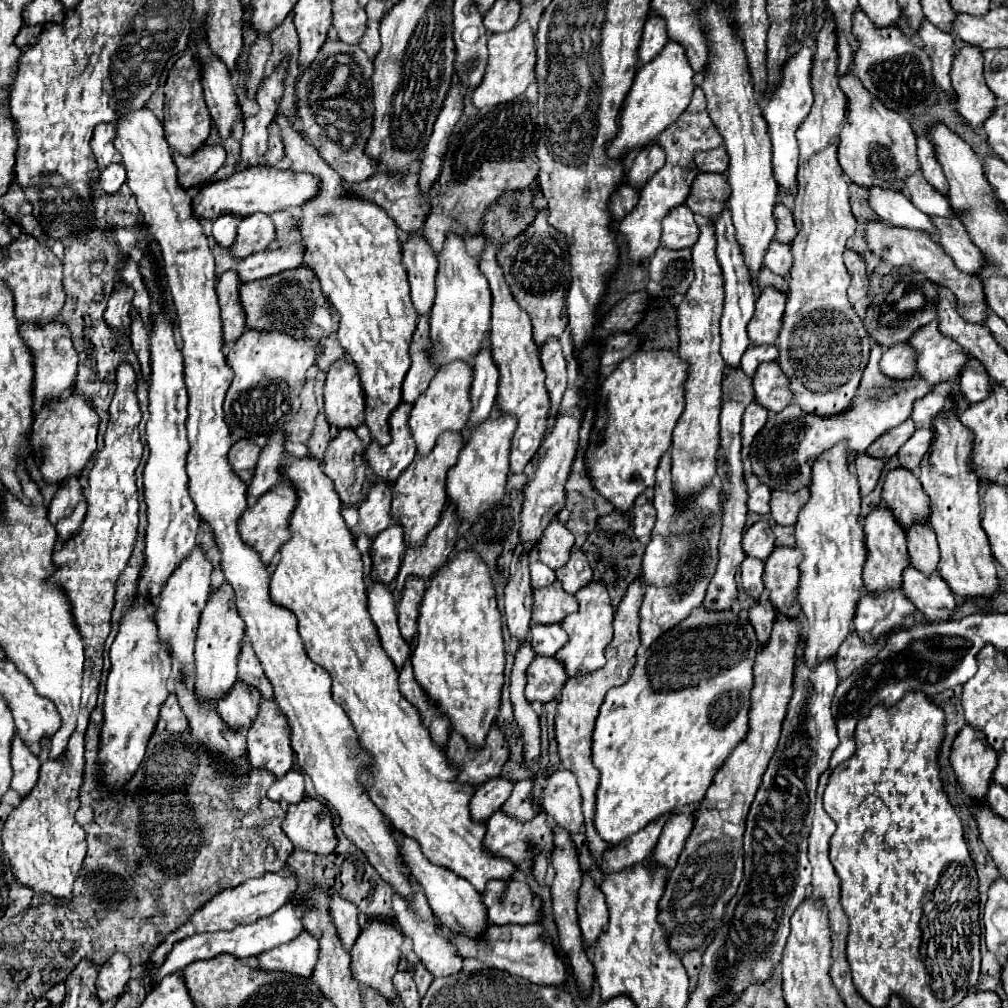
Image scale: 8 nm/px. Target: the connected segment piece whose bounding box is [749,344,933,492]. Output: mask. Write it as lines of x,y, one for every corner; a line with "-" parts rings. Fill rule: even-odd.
871,346
871,358
863,372
859,390
849,404
849,410
835,416
817,416
801,410
797,404
789,404
785,410
771,414
763,430
757,434
757,440
751,444
751,464
753,472
763,484
769,484
771,490
797,492
811,486
811,468
821,456
839,442
849,442
849,454
865,454
869,444
873,444
889,428
903,424
913,410
913,400
927,396
933,390
933,384
925,382
919,374
907,380
893,380
879,370
881,346
-
805,470
805,478
803,478

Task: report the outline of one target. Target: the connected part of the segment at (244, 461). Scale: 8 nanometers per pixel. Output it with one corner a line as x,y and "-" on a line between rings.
239,440
237,444
233,444
233,448
229,450
229,462
233,464
233,470
239,474
239,478
243,482
251,482
253,474
255,474
255,466
257,466
257,458
259,458
261,448
257,444
253,444
251,440

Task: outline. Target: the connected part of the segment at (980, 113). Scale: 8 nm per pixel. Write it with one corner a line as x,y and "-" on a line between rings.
965,46
955,54
951,70
953,90
957,92
957,112
967,126
983,126
997,108
993,92
983,78
983,54
979,48

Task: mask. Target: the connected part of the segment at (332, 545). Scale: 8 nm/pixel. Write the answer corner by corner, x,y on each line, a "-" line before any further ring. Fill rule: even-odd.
291,454
287,456
289,464
283,468
285,480
291,480
297,488
299,504
291,516
291,540
281,548
281,562
277,564
271,576
271,600
279,606
285,606
295,612
299,620
299,636
305,644
307,656
325,668
333,680
333,700
345,710
349,720
353,722
355,732
359,734
361,746
371,752
375,758
375,766
363,774
363,784
377,804
385,818
397,828
397,840
405,846
405,864
423,886
423,892
433,908
433,914
441,920
443,926
453,930
455,934
467,936
477,940
489,928
487,908
481,900
485,886
489,880
503,880
509,882
517,872
517,866
501,856
493,856
483,846
483,838
487,832
487,822
473,822
469,814
469,802
475,794
475,788
469,784
457,782
457,768
449,764
443,748
433,742
429,730
425,730
421,714
417,706
413,706
401,692
399,692
399,672
395,664
389,660
385,650
381,648
377,628
367,612
367,592
363,594
363,560
361,552
355,546
355,538
351,530
345,526
341,518
341,500
333,490
333,482
325,476
321,464
315,458
295,460

